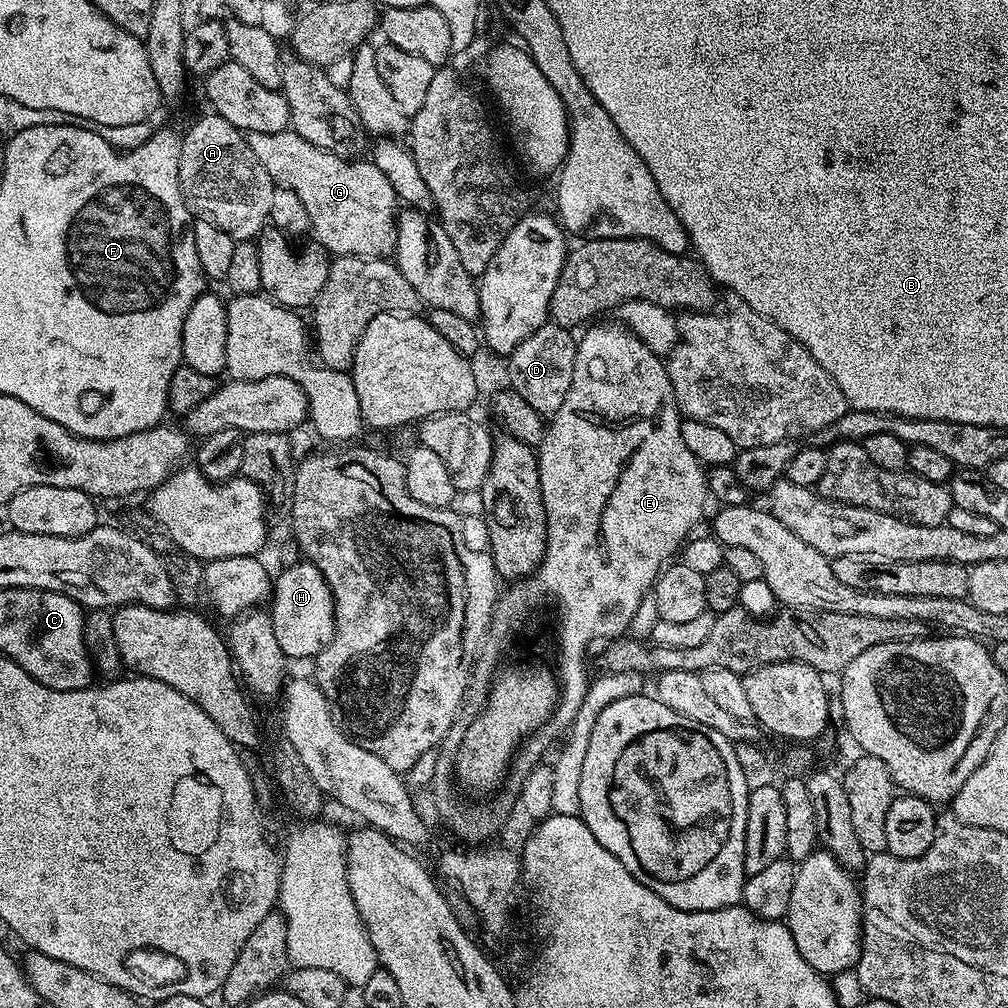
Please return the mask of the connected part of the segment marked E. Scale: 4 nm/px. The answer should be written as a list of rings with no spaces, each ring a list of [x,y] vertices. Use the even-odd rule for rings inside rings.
[[[589,327],[583,337],[579,337],[576,345],[576,357],[574,358],[574,378],[570,382],[570,390],[566,394],[566,402],[562,402],[562,410],[558,410],[556,416],[551,417],[550,423],[547,425],[544,440],[538,446],[538,463],[540,466],[540,489],[542,490],[542,502],[546,510],[546,550],[544,556],[540,560],[538,569],[538,580],[547,581],[552,589],[555,589],[556,595],[564,596],[566,602],[574,602],[574,596],[606,596],[606,598],[582,598],[584,602],[626,602],[626,610],[634,610],[634,606],[638,606],[636,602],[643,602],[647,596],[653,591],[658,573],[673,559],[672,556],[681,551],[682,545],[685,543],[686,537],[693,531],[692,527],[699,522],[704,516],[704,503],[709,503],[708,495],[708,478],[706,475],[705,465],[700,463],[698,458],[694,458],[694,454],[690,454],[690,449],[686,447],[686,442],[682,442],[682,430],[680,422],[682,413],[678,405],[676,405],[676,395],[674,394],[674,386],[668,377],[668,370],[665,361],[657,356],[655,352],[650,350],[650,346],[646,346],[641,340],[627,330],[616,328],[592,328]]]

